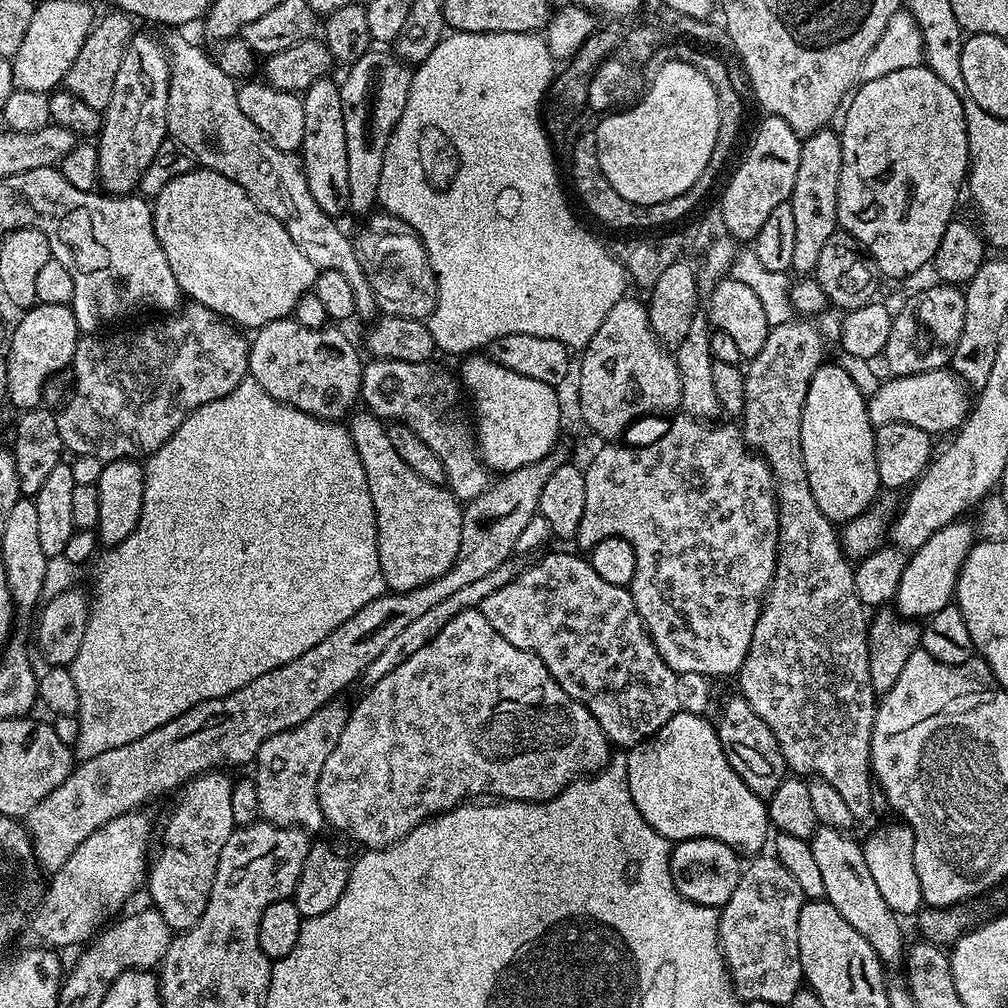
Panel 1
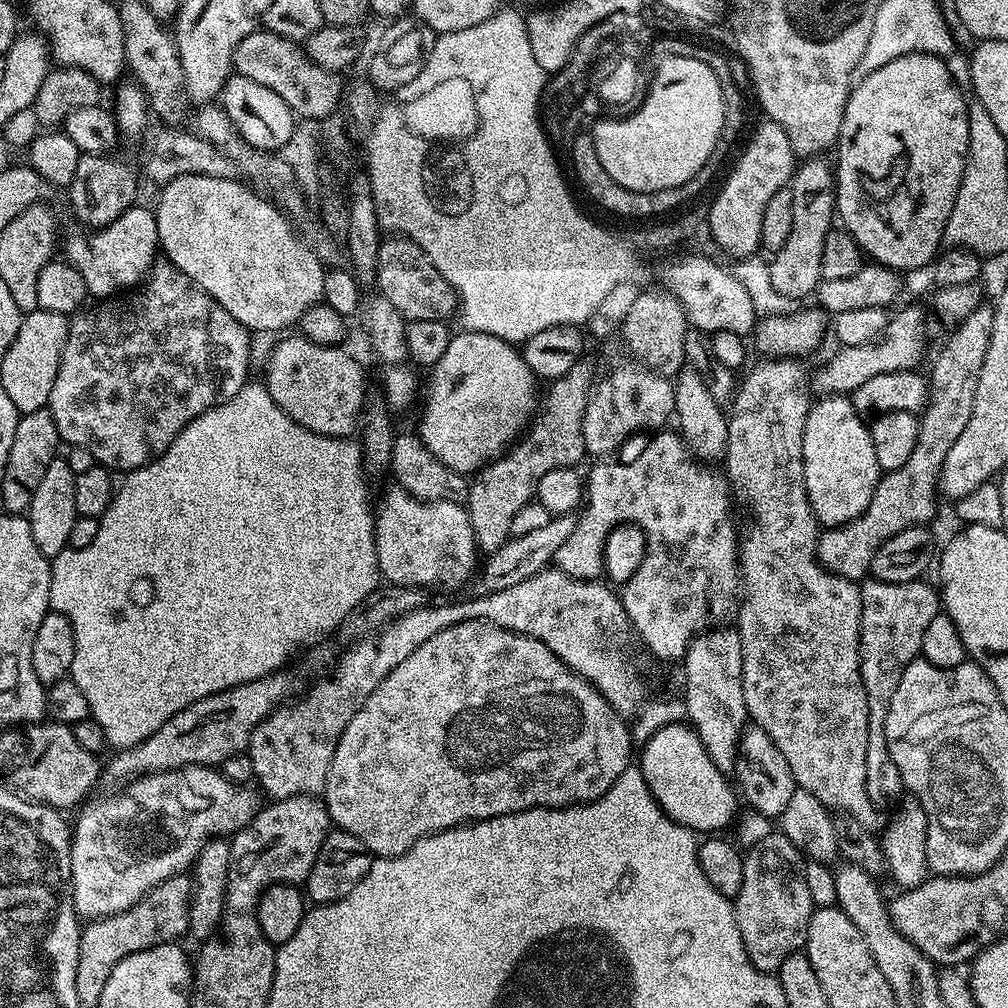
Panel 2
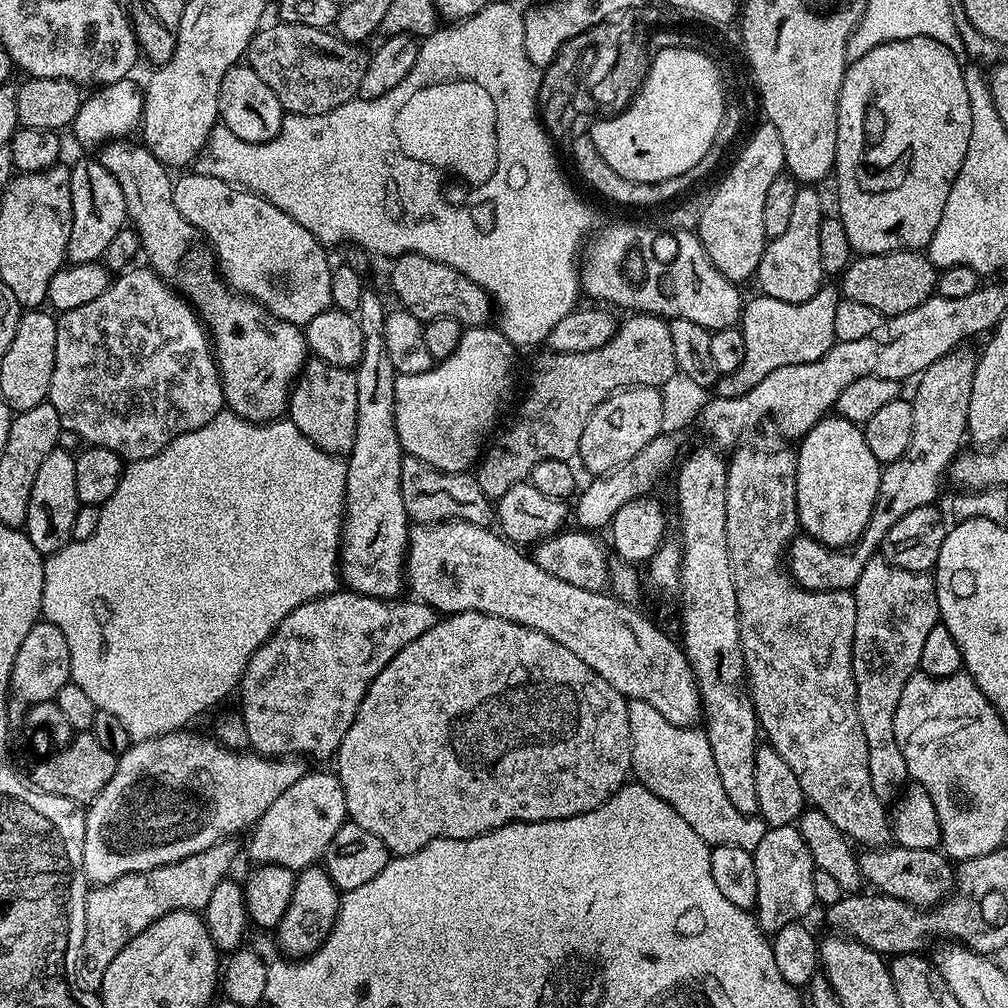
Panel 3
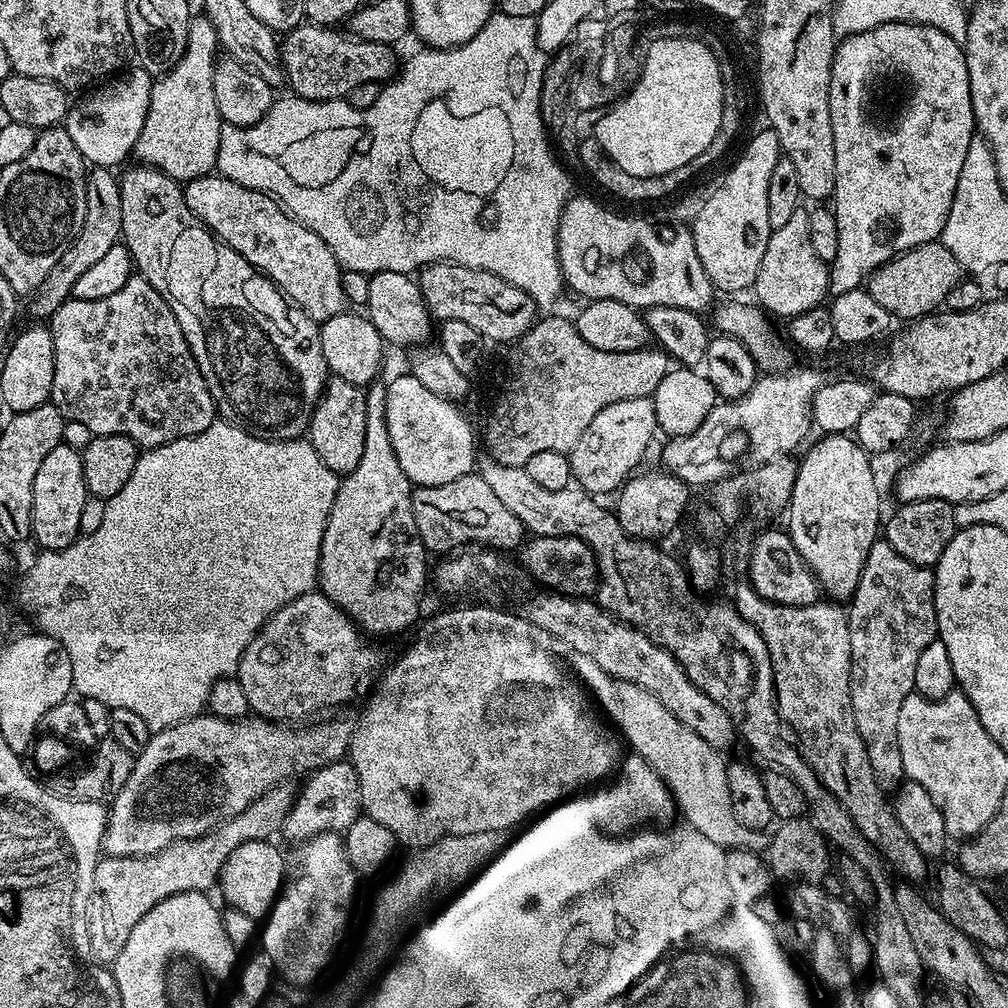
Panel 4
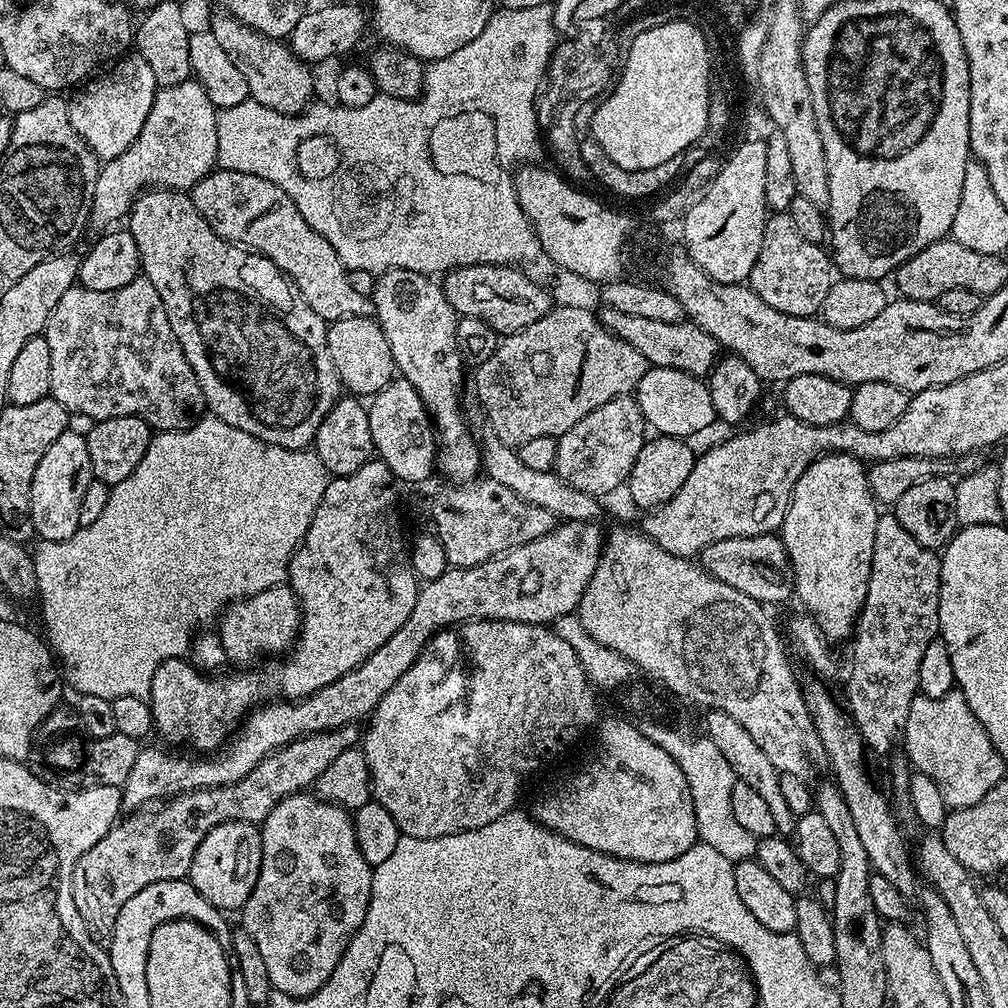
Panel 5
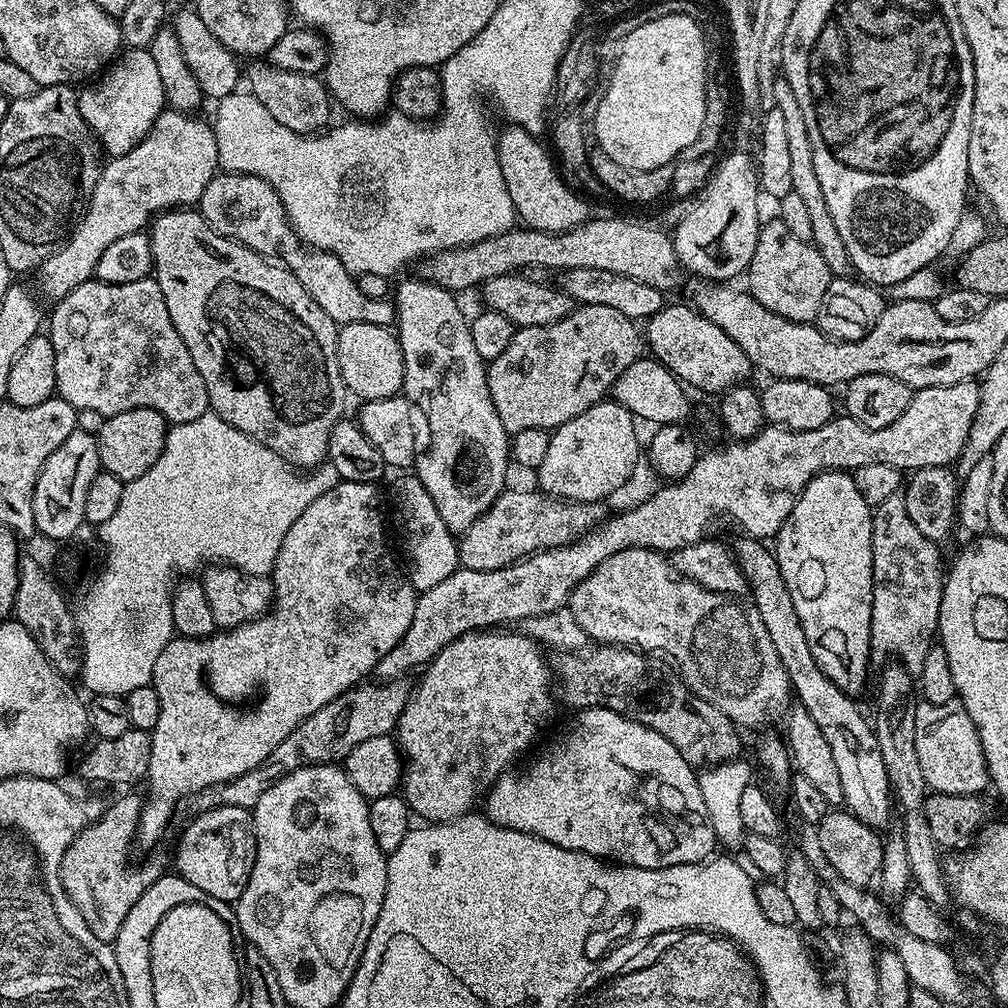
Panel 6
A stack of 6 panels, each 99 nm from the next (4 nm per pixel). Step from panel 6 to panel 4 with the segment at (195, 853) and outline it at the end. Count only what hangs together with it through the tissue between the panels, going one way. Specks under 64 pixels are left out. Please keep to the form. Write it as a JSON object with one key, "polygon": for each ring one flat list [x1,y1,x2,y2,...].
{"polygon":[[251,840,242,842,240,846,234,846,234,850,226,858,220,870,218,879,218,889,220,888,221,894,224,895,223,903,234,910,242,910,242,914,250,914,250,918,257,922,263,921,268,915,285,881,286,856,283,851,280,853,274,845,272,840]]}

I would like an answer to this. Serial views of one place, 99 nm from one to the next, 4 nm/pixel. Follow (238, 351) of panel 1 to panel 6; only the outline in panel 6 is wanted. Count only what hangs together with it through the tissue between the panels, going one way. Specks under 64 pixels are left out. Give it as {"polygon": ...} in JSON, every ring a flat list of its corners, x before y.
{"polygon":[[93,278,82,282,82,286,74,286,74,290,66,294,66,298,55,301,53,308,56,309,52,312,52,321,49,324,47,321,46,334,52,339,54,346,56,390,59,399,70,402,70,406,74,406,81,412,98,411,104,417,122,414,126,410,135,408,158,410,158,414,162,414,169,425,203,420,209,415,210,405,206,394,206,382,202,382,202,374,198,374,198,366,194,366,194,358,190,358,190,350,186,350,186,342,182,342,182,334,178,334,178,330,174,330,174,322,170,322,170,310,166,310,166,298,162,298,162,290,155,278,121,284,111,284]]}

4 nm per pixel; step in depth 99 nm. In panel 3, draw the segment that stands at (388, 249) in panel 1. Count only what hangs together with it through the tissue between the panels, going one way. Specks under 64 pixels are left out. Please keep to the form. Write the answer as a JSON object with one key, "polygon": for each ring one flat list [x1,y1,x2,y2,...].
{"polygon":[[405,252,403,256,397,256,391,261,392,264,392,292,401,300,403,311,414,314,422,322,434,318,454,318,461,326,484,326,489,323,488,315,493,315,494,301,487,290,478,286,466,274,454,270,437,260,426,258,422,254]]}

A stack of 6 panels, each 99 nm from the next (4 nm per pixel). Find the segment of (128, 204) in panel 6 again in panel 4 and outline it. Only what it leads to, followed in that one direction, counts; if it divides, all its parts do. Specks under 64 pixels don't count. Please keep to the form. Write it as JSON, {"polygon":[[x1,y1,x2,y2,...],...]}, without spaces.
{"polygon":[[193,15,188,21,184,56,169,72,157,75,152,81,150,110,146,110,146,122,142,122,142,134,138,134,134,153,141,165,157,168,181,182,207,176,215,169,222,123,214,102,217,59,215,26,205,15]]}

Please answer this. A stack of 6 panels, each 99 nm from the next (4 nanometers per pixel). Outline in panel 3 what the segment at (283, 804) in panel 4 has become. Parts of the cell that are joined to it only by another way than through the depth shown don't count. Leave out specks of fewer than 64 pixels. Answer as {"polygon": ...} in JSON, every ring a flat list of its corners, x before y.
{"polygon":[[235,839,219,840,214,846,176,864,158,866,149,872,126,874,109,884,93,887,86,898,86,934,80,951,78,983,88,992,99,993,102,978,114,958,158,918,171,912,200,912,210,902,214,886,229,875,236,860]]}

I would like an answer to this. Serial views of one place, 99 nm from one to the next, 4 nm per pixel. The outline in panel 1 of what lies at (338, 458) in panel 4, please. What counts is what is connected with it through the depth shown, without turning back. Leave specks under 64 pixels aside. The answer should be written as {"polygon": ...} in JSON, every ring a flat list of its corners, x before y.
{"polygon":[[289,318,275,320,255,329,253,336,256,337,251,337,248,345,248,376,254,382,258,382,258,386,262,386,266,394,270,394,270,398,278,402,294,406,311,416,317,416,319,420,343,421,360,400,364,364,356,353,355,346,348,341,347,334,339,332,336,328,339,327,311,328,302,326,295,318]]}

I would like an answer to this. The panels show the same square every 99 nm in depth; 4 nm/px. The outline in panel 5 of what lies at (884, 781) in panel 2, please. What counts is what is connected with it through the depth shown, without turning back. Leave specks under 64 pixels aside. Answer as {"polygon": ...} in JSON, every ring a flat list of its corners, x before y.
{"polygon":[[894,514,877,515,876,525,874,526,874,558,872,559,872,569,870,570,870,586,866,590,866,598,864,599,864,608,860,611,860,619,856,621,854,629,854,639,852,644,852,673,848,676,848,704,846,700,846,708,852,718,852,723,860,732,860,736,864,740,865,747,872,753,889,755,894,749,893,746,899,741,906,724,908,711,910,710,910,702,920,691,920,683,918,682,918,669,922,662,922,654,926,650,926,646,930,646,932,640,937,639,940,635,940,623,938,622,938,602,940,601,940,556,935,551,926,546,922,546,915,541,913,537,902,527,902,522,898,522,898,518]]}

